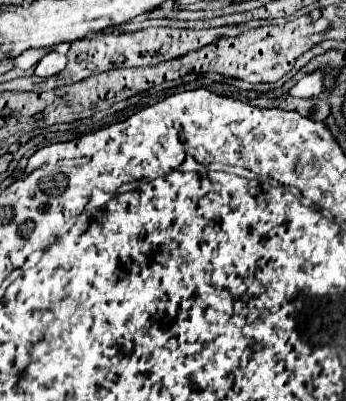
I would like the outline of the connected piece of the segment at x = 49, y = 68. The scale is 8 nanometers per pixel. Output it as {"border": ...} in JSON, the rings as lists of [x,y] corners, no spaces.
{"border":[[[51,51],[49,55],[45,55],[45,57],[39,61],[39,65],[35,67],[35,75],[37,75],[37,77],[57,75],[57,73],[61,73],[61,71],[65,69],[65,63],[67,63],[65,55]]]}

